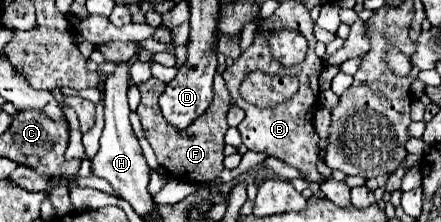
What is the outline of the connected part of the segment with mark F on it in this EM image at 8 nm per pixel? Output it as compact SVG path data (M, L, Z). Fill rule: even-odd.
M221 74L215 76L215 96L211 106L207 108L207 112L203 116L199 116L185 132L173 132L173 128L169 128L169 124L165 124L165 118L161 116L157 98L161 94L161 90L165 88L165 84L157 78L149 78L147 82L137 84L139 92L141 92L141 104L137 108L137 114L141 118L141 126L145 132L145 138L149 140L149 144L155 150L157 162L159 166L175 180L183 180L183 182L191 182L191 184L205 184L217 178L217 174L225 168L223 166L223 148L225 148L225 132L227 132L227 112L229 108L235 104L229 90L225 88L225 82L221 78Z

